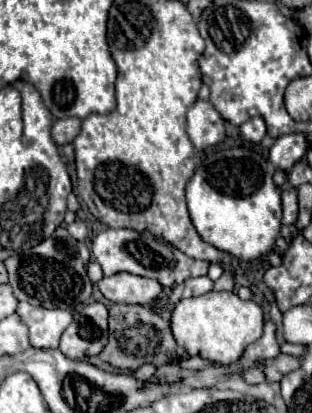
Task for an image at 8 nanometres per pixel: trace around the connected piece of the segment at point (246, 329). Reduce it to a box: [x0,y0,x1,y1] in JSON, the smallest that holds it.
[172,292,262,364]

